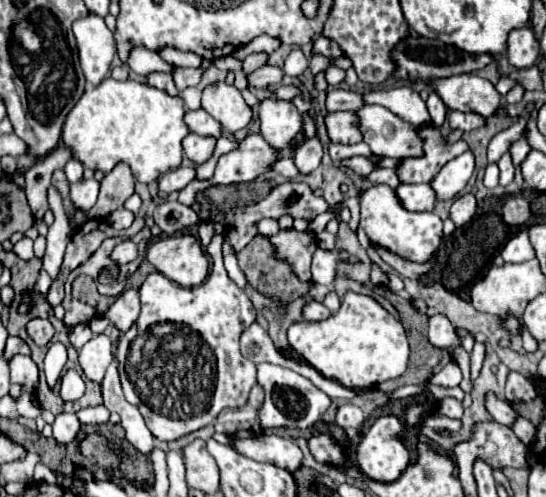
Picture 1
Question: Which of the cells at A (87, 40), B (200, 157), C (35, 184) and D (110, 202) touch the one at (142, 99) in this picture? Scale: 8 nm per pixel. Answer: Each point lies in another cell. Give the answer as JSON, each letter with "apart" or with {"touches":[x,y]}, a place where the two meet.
{"A":{"touches":[97,84]},"B":{"touches":[181,144]},"C":{"touches":[67,149]},"D":{"touches":[128,166]}}

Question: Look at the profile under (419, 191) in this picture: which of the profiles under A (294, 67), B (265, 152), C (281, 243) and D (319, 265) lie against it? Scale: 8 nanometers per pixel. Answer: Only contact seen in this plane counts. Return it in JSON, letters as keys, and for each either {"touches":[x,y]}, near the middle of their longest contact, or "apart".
{"A":"apart","B":"apart","C":"apart","D":"apart"}

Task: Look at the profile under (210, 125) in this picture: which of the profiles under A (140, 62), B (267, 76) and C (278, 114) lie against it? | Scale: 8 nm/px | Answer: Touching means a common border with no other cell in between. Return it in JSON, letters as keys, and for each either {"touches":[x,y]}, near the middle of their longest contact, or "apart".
{"A":"apart","B":"apart","C":"apart"}

